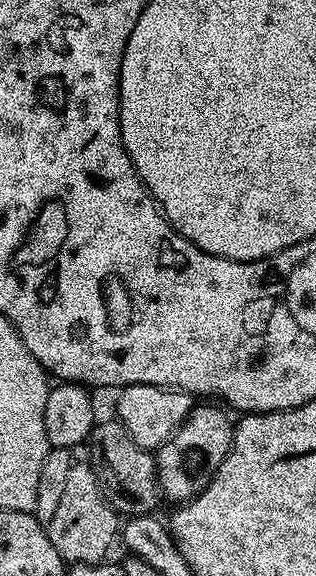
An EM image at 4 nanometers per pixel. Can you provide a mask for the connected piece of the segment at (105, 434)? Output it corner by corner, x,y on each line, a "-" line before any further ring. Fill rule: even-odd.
117,420
99,421
90,431
88,439
90,461
98,477
98,487
110,507
122,516
150,516
155,513
158,501
163,501
162,489
158,487
158,463
149,450
140,448
132,436

